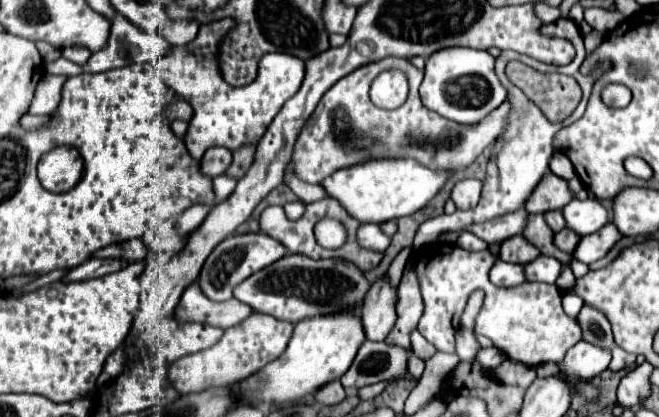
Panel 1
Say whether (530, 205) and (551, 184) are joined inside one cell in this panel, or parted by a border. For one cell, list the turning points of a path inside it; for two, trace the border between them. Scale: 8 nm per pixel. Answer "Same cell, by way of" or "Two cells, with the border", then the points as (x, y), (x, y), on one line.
Same cell, by way of (538, 193)

